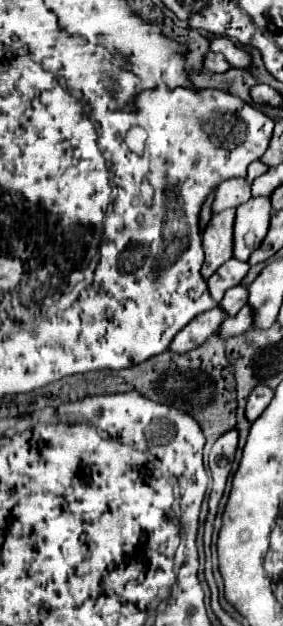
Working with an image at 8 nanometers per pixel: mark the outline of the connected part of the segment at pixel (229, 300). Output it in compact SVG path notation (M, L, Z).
M239 284L229 288L229 292L225 292L225 298L219 302L219 306L223 306L225 312L229 312L229 316L235 316L247 304L247 298L249 298L249 286Z

